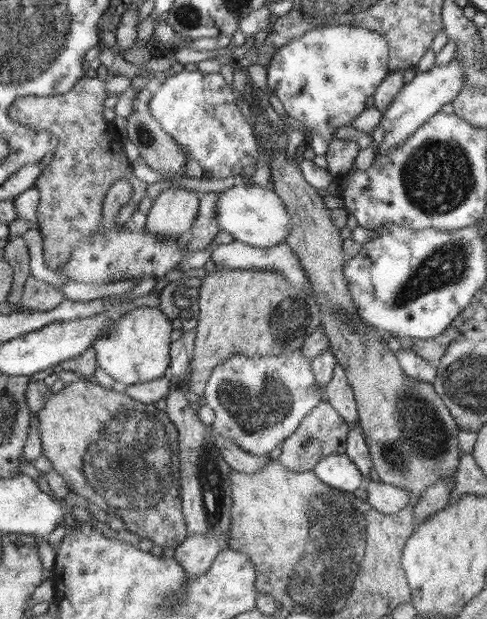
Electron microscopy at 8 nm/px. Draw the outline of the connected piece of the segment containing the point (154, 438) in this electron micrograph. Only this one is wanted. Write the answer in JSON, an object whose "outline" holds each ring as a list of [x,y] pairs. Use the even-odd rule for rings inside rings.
{"outline":[[[81,377],[78,381],[65,384],[64,389],[56,394],[51,394],[43,409],[38,411],[39,432],[41,439],[42,453],[51,461],[53,469],[65,480],[70,491],[75,497],[83,495],[96,507],[102,508],[109,513],[120,515],[125,530],[135,533],[137,541],[147,538],[161,547],[177,548],[187,537],[187,527],[185,525],[185,514],[182,510],[181,485],[180,485],[180,461],[178,449],[178,431],[168,415],[154,404],[143,403],[133,399],[124,391],[117,388],[103,388],[94,379]]]}

